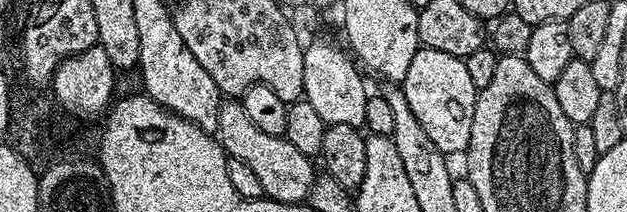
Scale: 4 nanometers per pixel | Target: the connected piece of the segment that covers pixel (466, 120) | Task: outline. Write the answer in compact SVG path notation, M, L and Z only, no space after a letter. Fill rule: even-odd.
M421 46L414 52L414 60L410 60L402 89L406 104L410 104L422 128L426 128L426 136L434 140L434 144L444 155L453 156L459 150L460 153L467 151L478 92L470 81L470 75L466 73L464 59L450 56L450 52L438 52L438 48Z

